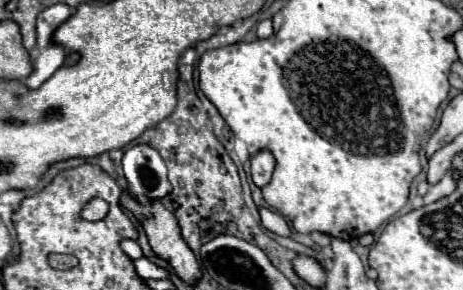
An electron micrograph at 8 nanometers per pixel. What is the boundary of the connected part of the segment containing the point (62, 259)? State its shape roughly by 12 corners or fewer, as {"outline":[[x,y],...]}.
{"outline":[[49,255],[49,265],[55,269],[71,269],[79,261],[72,255]]}

